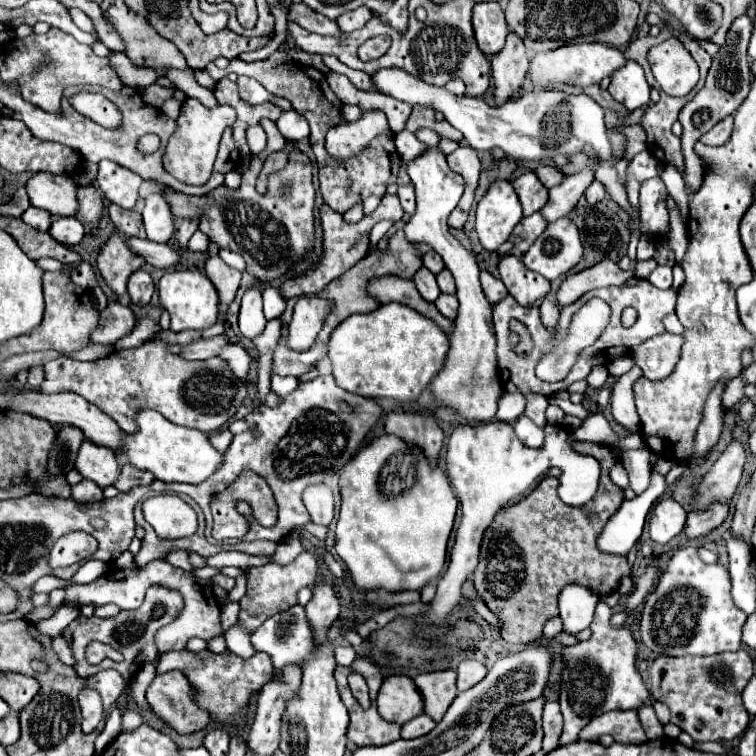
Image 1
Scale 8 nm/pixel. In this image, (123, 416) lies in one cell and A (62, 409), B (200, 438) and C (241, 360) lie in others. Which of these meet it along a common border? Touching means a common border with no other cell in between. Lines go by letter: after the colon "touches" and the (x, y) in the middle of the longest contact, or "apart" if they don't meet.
A: touches (87, 401)
B: touches (168, 420)
C: touches (230, 369)

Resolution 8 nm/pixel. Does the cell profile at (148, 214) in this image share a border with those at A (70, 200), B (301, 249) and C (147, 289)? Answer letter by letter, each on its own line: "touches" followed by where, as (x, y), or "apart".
A: apart
B: touches (171, 212)
C: apart

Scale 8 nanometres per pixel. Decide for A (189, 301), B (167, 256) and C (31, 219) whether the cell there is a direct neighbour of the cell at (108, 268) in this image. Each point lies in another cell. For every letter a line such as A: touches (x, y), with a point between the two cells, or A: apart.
A: apart
B: touches (131, 250)
C: apart

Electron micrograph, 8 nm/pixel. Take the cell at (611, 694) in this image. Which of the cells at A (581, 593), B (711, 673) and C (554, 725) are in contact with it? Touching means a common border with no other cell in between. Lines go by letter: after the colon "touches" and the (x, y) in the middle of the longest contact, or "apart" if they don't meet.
A: touches (593, 614)
B: touches (648, 690)
C: touches (562, 721)

